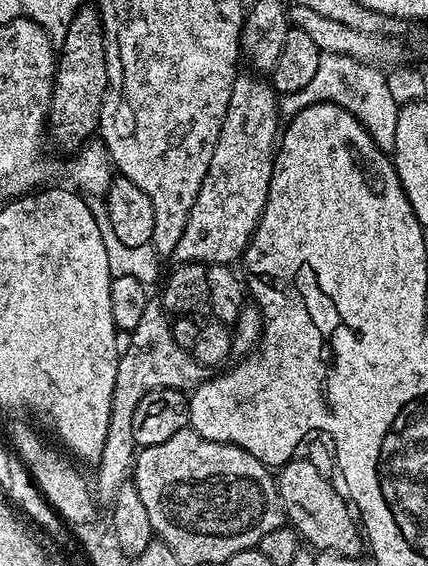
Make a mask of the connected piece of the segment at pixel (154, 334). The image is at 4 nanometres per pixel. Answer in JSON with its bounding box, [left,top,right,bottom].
[96,298,207,505]

